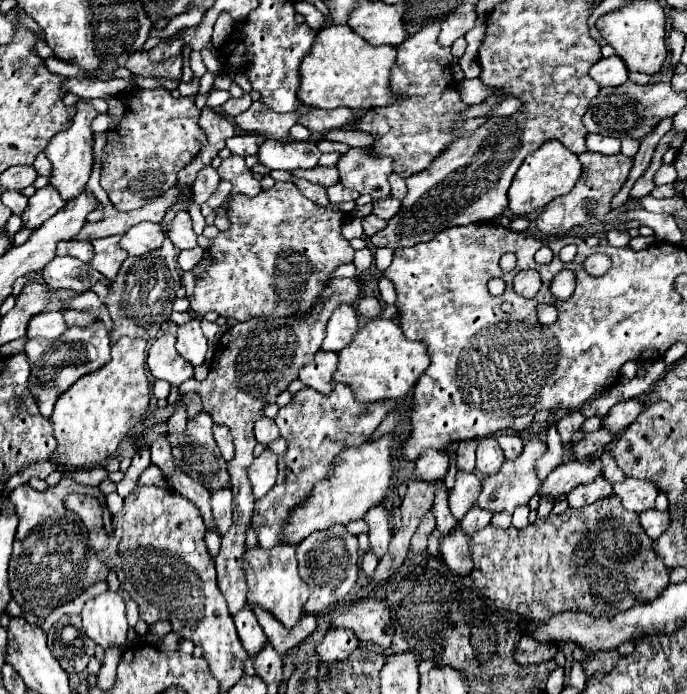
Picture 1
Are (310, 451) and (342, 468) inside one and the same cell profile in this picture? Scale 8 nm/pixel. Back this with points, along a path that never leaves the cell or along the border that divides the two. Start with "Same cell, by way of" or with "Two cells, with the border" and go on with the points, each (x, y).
Two cells, with the border (298, 507), (300, 503), (306, 501), (315, 484), (326, 479), (330, 473), (333, 460), (342, 451), (368, 442)

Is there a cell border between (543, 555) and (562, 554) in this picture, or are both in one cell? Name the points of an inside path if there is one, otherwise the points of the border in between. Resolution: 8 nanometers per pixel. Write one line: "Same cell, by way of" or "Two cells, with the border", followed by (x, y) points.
Same cell, by way of (544, 550)

